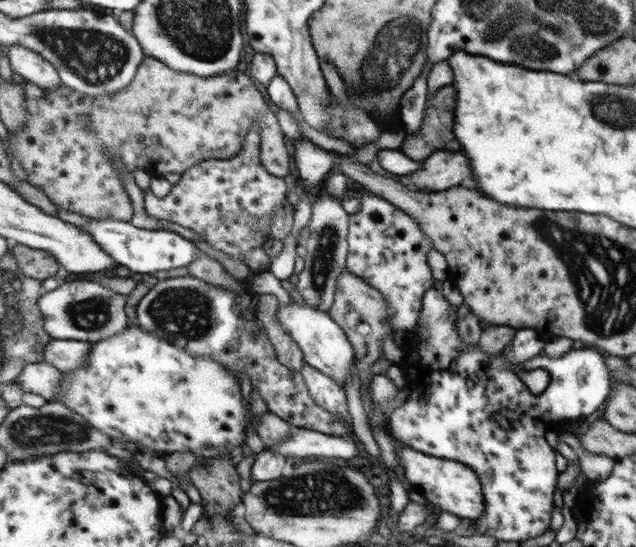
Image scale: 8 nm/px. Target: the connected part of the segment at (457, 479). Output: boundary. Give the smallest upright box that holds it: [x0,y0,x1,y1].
[395,446,486,521]

